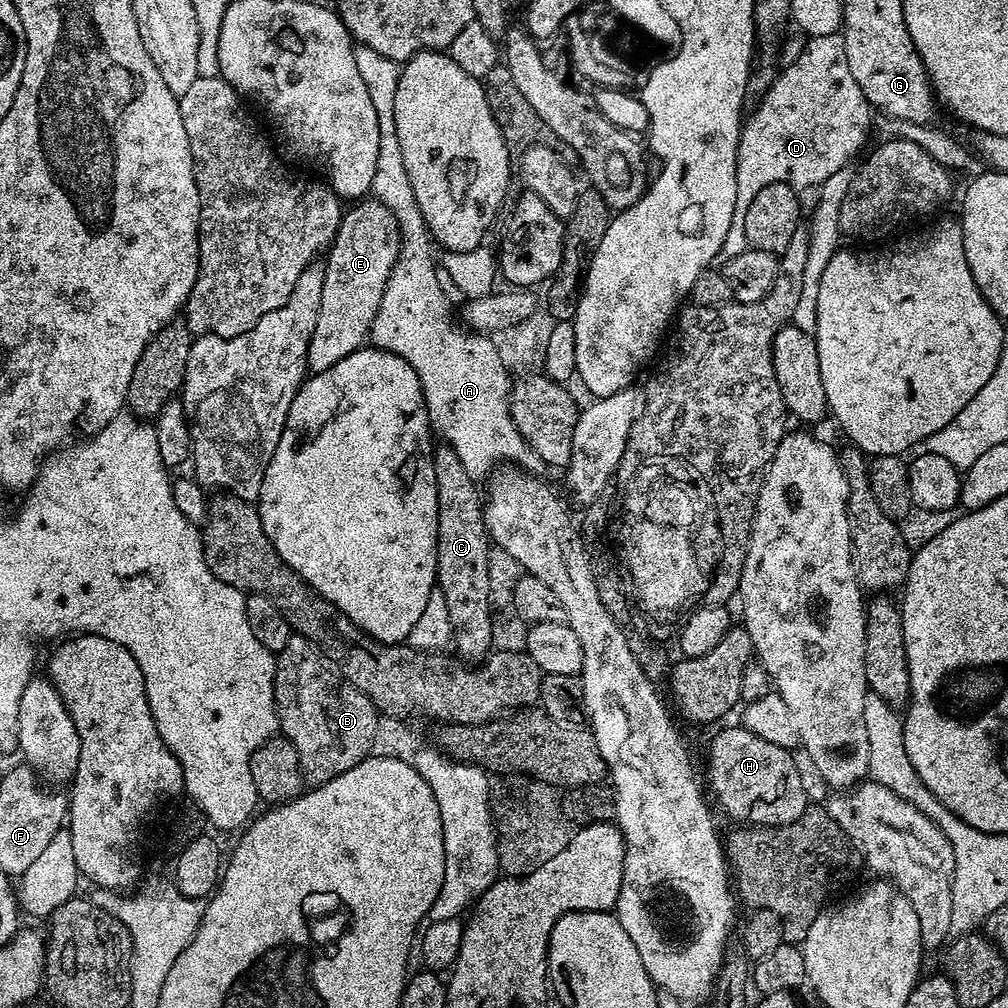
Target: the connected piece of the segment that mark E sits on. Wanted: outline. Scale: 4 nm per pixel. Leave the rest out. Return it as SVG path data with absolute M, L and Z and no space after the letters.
M364 198L353 203L352 208L343 213L338 229L334 234L332 254L324 272L322 286L322 302L318 306L318 318L308 343L307 367L313 373L330 367L335 360L349 356L365 343L372 331L372 322L377 314L377 306L384 293L384 286L399 247L400 236L396 230L396 222L386 206L382 206L374 198Z

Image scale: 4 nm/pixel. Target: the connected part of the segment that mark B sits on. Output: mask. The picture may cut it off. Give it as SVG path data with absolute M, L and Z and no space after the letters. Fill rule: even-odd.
M295 634L286 642L286 646L282 647L280 652L275 653L276 669L274 670L274 702L276 703L276 718L278 721L279 731L294 746L294 750L298 754L298 762L300 763L299 773L303 783L308 786L323 786L331 782L334 778L341 776L346 770L350 770L354 766L358 766L358 762L362 762L371 753L372 739L374 738L376 726L378 723L378 709L373 704L371 698L367 696L363 690L355 688L354 685L345 682L341 676L337 676L335 671L322 659L319 652L313 648L310 641Z

